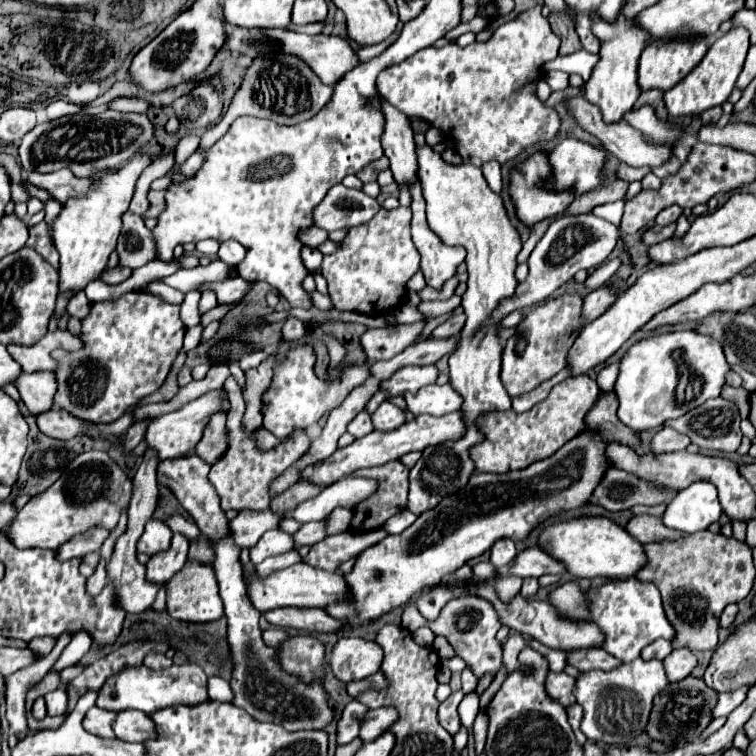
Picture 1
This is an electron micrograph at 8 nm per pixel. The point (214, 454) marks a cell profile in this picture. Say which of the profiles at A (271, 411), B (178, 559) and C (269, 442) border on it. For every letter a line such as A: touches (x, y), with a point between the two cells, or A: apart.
A: apart
B: apart
C: apart

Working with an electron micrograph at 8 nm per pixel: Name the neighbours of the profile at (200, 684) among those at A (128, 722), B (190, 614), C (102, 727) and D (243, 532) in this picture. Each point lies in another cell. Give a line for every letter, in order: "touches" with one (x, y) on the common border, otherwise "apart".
A: touches (133, 709)
B: apart
C: touches (105, 709)
D: apart

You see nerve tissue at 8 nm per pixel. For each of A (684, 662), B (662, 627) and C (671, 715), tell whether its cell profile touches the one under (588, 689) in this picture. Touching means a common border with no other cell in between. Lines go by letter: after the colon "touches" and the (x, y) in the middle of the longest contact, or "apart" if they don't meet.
A: touches (664, 672)
B: touches (631, 660)
C: touches (651, 707)

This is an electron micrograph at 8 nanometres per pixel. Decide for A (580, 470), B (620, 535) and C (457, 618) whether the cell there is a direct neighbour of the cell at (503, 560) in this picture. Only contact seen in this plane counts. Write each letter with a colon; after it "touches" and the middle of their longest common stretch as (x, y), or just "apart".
A: touches (502, 537)
B: apart
C: apart

